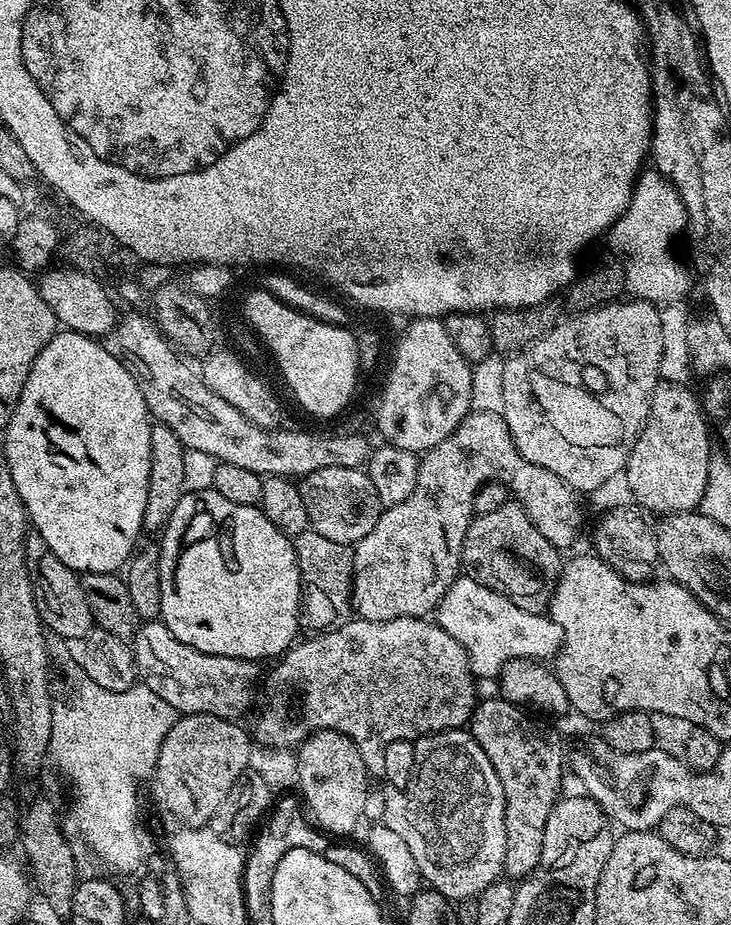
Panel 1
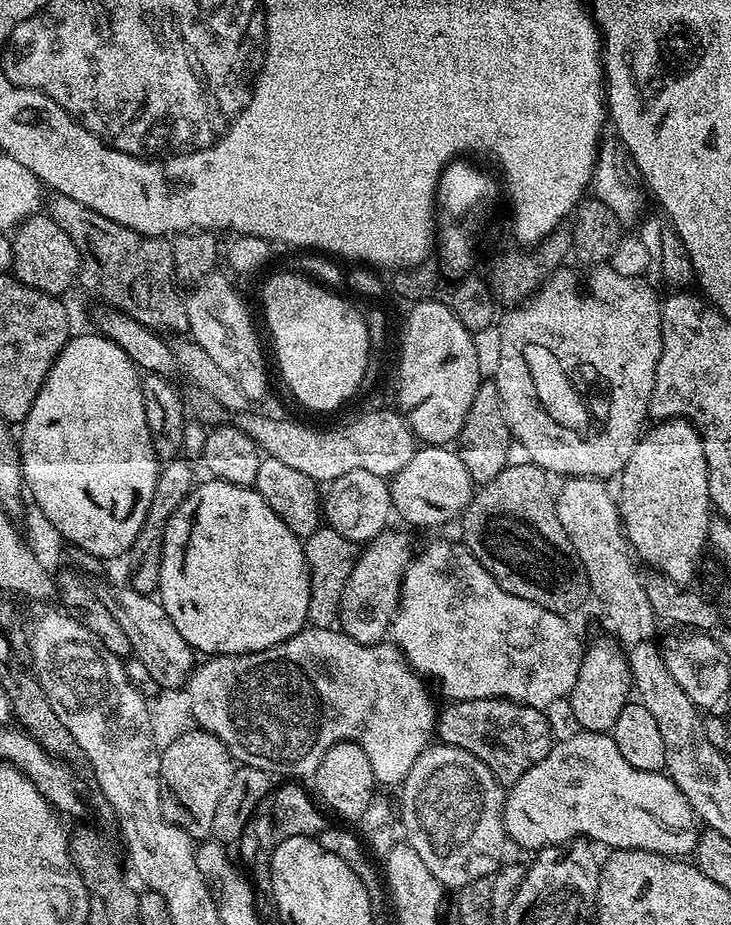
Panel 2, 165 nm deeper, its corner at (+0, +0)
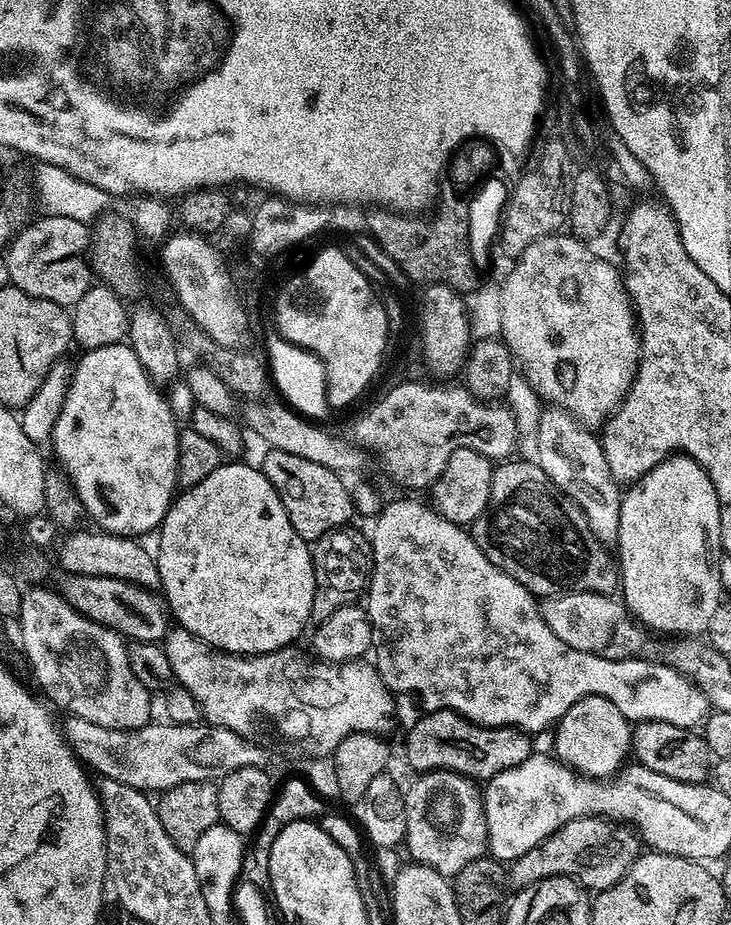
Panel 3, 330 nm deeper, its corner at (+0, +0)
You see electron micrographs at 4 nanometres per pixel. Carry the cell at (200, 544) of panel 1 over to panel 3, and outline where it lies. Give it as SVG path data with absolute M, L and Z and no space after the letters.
M222 462L210 474L206 474L206 478L202 478L202 482L198 482L192 488L183 489L173 499L172 505L168 507L168 512L164 515L164 521L160 523L158 529L158 547L156 550L155 560L157 564L158 574L160 575L159 591L162 593L163 603L166 605L167 611L170 613L171 619L175 621L179 627L190 630L190 634L194 634L202 642L206 642L211 648L218 648L222 652L235 652L238 656L260 656L264 652L276 652L280 648L286 648L297 643L296 639L304 632L304 627L309 627L312 619L312 603L314 602L314 566L312 565L312 550L309 541L303 540L302 537L294 530L294 526L290 526L290 518L286 518L286 510L282 506L282 502L278 498L278 494L274 490L274 486L270 486L270 482L264 477L259 467L248 464L236 464L240 462Z

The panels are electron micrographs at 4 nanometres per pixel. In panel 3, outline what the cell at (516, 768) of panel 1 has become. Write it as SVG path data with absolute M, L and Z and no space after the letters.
M437 708L423 713L425 716L413 726L404 740L404 756L417 773L447 770L469 778L487 778L510 770L533 755L533 737L520 728L487 728L467 720L449 708Z

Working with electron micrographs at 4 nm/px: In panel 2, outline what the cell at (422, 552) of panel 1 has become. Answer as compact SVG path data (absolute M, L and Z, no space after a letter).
M385 530L367 545L368 548L356 557L356 565L346 582L346 590L342 590L340 603L339 631L345 632L354 642L363 644L379 644L385 639L391 622L396 616L396 607L400 605L400 594L404 582L404 571L408 569L410 555L408 556L408 540L400 532Z

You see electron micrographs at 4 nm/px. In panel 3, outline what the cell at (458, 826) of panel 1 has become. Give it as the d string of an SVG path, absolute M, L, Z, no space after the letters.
M437 770L425 772L415 777L417 780L407 786L405 802L406 832L404 839L408 852L417 864L425 864L440 872L445 878L455 878L462 866L470 866L470 862L481 859L485 855L488 846L488 831L486 830L486 818L484 817L484 801L479 787L475 788L469 777Z

